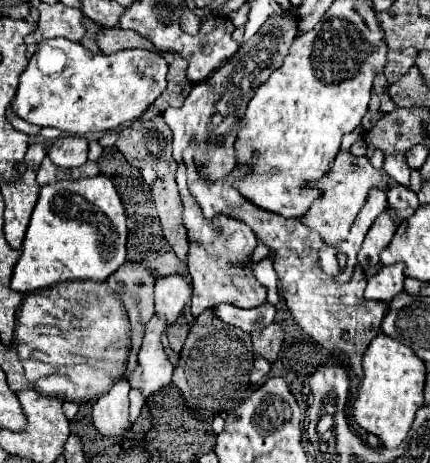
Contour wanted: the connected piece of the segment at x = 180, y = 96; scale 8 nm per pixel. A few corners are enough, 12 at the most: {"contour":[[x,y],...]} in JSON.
{"contour":[[163,54],[169,64],[167,90],[151,104],[157,112],[179,108],[193,84],[183,72],[187,62]]}

